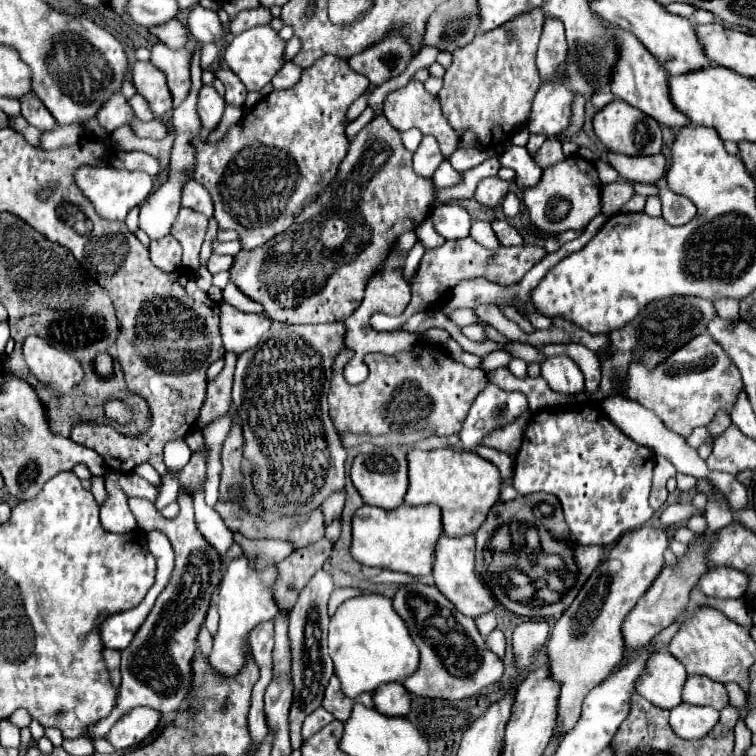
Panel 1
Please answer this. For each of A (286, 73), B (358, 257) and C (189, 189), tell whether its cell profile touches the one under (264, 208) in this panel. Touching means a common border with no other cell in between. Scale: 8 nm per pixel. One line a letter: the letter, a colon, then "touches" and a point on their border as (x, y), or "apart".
A: touches (292, 86)
B: touches (304, 206)
C: touches (207, 192)

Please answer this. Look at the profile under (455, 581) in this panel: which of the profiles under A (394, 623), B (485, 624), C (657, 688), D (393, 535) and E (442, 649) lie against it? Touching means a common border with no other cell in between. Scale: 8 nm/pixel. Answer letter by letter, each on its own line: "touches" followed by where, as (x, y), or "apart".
A: apart
B: touches (483, 614)
C: apart
D: touches (434, 554)
E: touches (452, 604)

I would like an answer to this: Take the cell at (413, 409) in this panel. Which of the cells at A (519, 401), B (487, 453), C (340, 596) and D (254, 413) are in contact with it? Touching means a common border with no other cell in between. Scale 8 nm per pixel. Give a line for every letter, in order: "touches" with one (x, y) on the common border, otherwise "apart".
A: touches (471, 405)
B: apart
C: apart
D: touches (329, 391)

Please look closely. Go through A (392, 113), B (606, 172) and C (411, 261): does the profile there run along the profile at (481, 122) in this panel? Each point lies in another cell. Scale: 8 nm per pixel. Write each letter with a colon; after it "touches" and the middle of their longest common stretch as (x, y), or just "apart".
A: touches (445, 117)
B: apart
C: apart

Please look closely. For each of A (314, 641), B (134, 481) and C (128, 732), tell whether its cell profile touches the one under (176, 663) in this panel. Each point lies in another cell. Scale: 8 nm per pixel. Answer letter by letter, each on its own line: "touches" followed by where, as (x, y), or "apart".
A: apart
B: touches (143, 498)
C: touches (130, 710)

